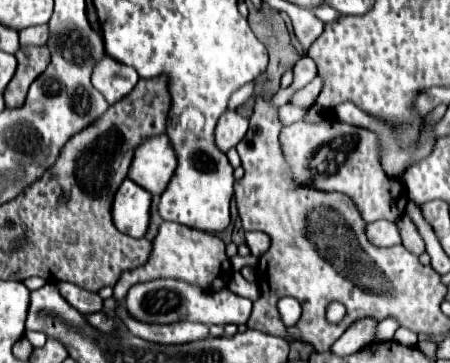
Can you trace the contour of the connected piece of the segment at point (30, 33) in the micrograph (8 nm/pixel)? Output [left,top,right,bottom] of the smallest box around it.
[19,24,49,46]

